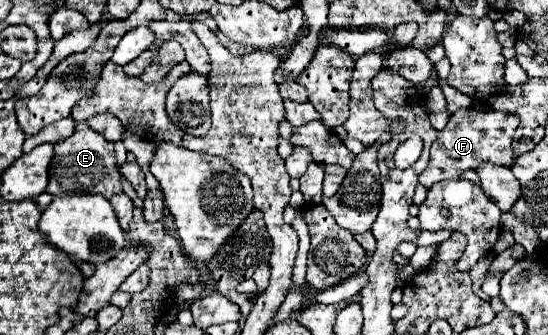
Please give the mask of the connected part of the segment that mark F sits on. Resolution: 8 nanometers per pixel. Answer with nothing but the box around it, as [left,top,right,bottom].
[420,109,518,187]

